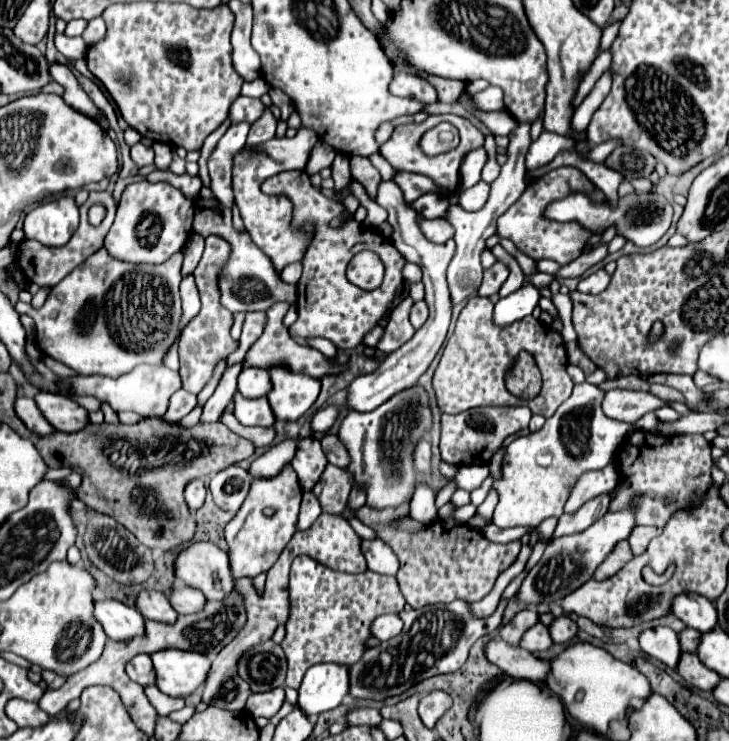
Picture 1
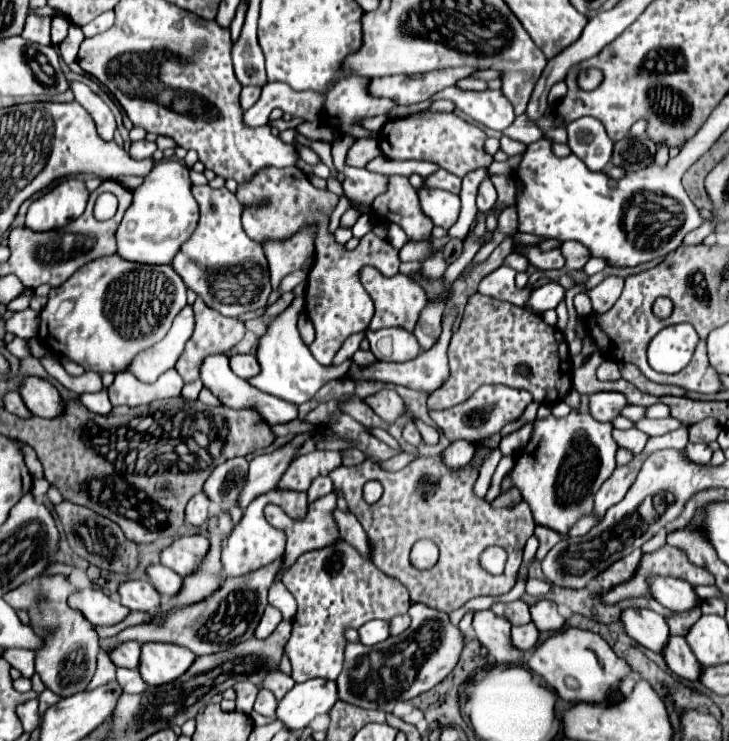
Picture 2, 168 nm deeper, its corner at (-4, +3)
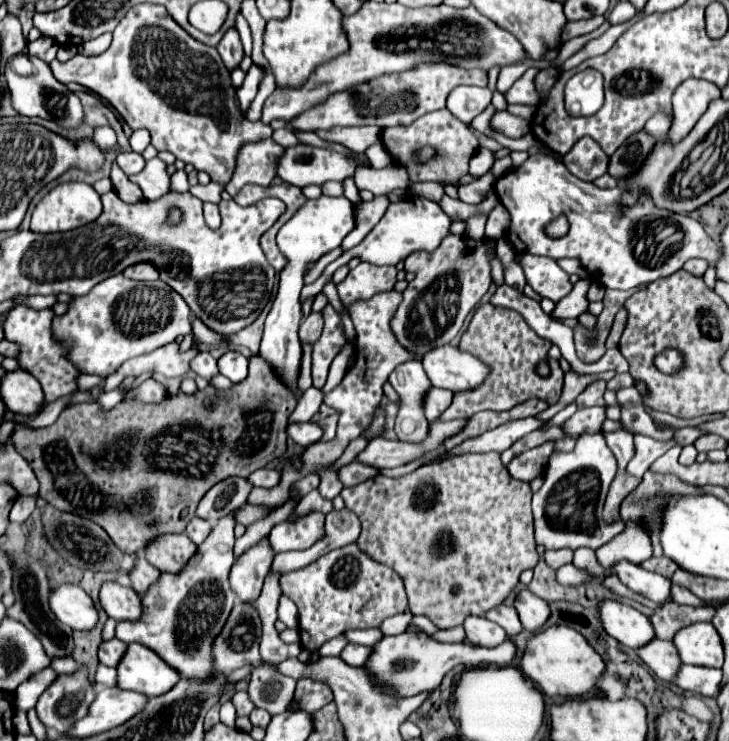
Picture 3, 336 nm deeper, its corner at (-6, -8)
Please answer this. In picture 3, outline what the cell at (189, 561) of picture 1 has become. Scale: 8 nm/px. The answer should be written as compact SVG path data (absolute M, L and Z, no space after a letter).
M160 535L146 547L146 559L160 571L178 573L196 553L196 545L184 535Z

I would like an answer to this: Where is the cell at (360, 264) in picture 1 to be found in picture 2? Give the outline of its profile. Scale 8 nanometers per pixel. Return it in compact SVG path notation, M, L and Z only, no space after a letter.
M374 266L362 268L360 280L362 280L364 290L372 296L374 306L376 306L376 314L370 322L370 330L380 330L380 328L390 328L390 326L402 326L410 332L414 330L418 314L426 304L426 292L418 282L410 280L410 276L404 276L404 274L396 274L392 278L382 276L382 272L378 272Z

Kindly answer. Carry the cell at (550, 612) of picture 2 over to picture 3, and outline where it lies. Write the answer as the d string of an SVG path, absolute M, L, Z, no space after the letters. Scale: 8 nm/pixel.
M524 589L516 595L516 601L514 601L514 607L518 611L518 617L524 625L524 629L528 629L530 633L534 631L540 631L544 627L544 623L548 621L550 617L550 609L548 609L548 603L540 597L536 597L532 591Z

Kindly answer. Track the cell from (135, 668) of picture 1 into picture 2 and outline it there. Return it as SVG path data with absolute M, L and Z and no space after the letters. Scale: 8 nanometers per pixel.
M124 642L116 650L112 650L110 660L116 666L136 670L138 668L138 656L140 656L140 642Z

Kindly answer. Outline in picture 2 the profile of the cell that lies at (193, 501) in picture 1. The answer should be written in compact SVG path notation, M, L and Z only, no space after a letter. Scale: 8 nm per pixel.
M198 492L186 506L186 522L200 526L208 518L208 512L210 512L210 500L204 492Z

